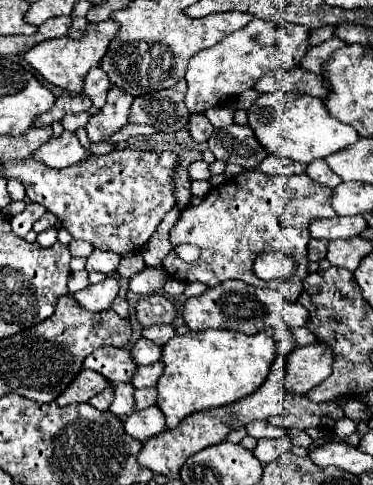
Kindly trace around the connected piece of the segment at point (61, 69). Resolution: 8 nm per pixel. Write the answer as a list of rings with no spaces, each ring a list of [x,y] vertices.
[[[107,19],[103,23],[89,23],[87,31],[81,39],[71,39],[71,37],[61,37],[61,39],[49,39],[25,53],[25,59],[35,67],[49,83],[67,89],[71,93],[81,93],[83,91],[83,79],[89,69],[97,67],[101,63],[101,57],[107,53],[109,43],[117,35],[117,25],[113,19]]]

